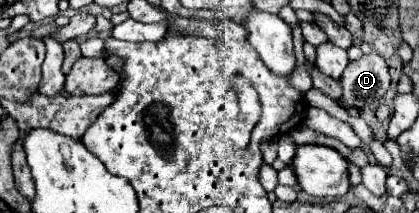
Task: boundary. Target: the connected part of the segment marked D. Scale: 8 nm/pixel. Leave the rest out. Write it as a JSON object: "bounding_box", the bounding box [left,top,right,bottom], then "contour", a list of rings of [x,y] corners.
{"bounding_box":[341,52,391,108],"contour":[[[375,52],[365,54],[359,60],[349,62],[349,66],[345,68],[341,80],[343,86],[341,104],[349,104],[357,108],[373,106],[383,98],[389,84],[391,84],[391,76],[387,62]]]}

